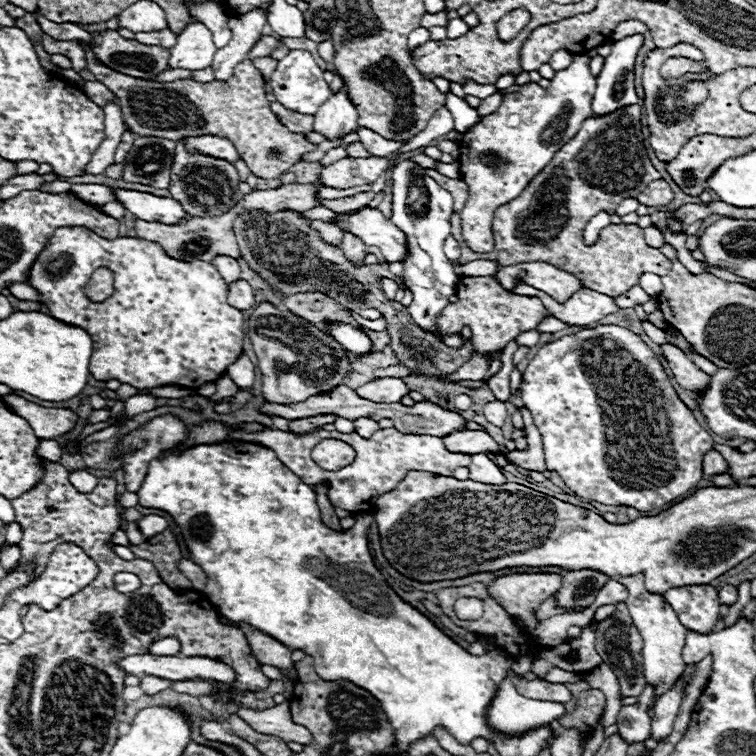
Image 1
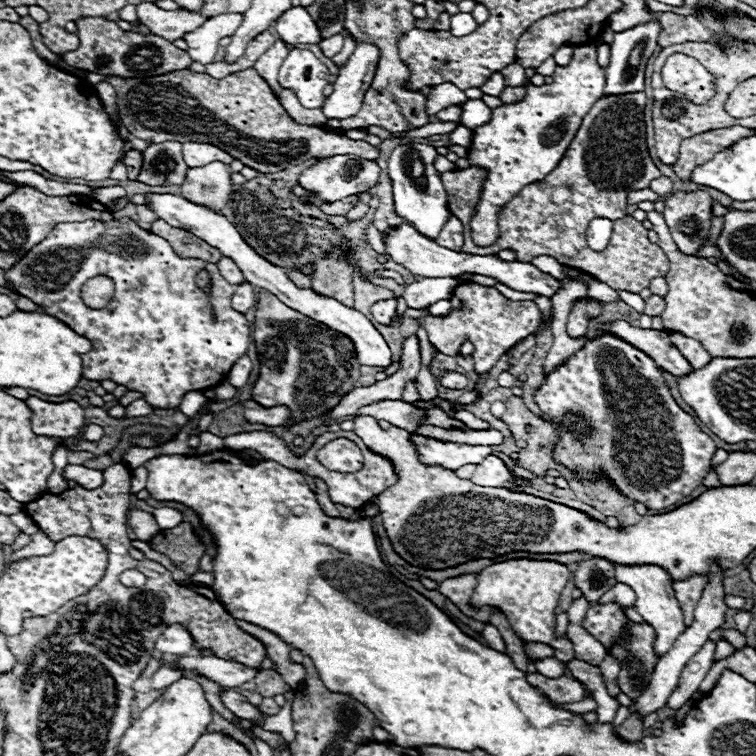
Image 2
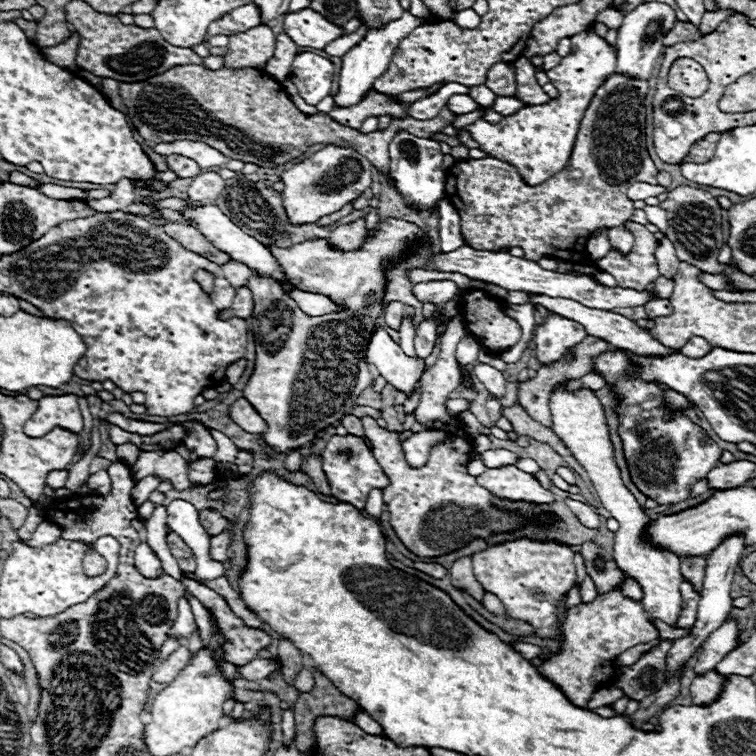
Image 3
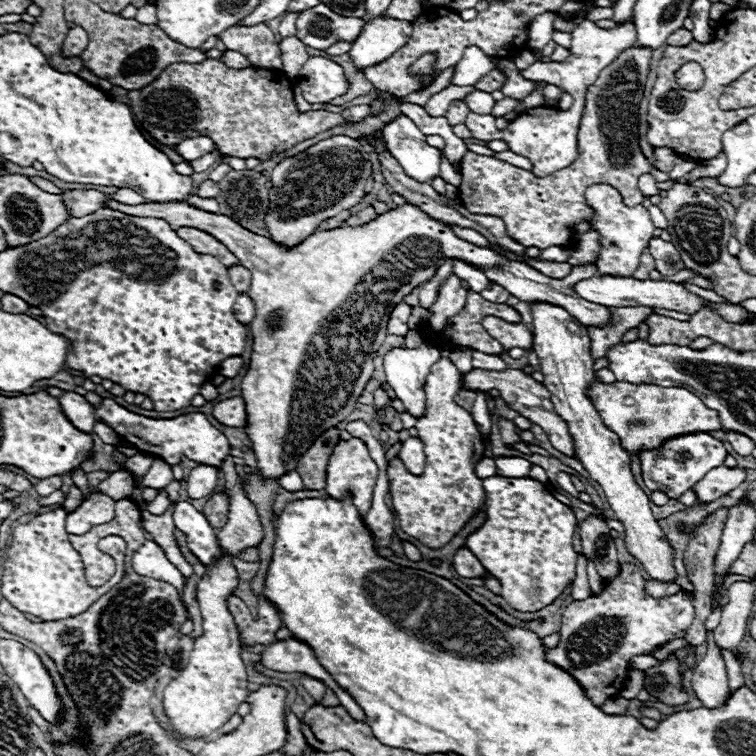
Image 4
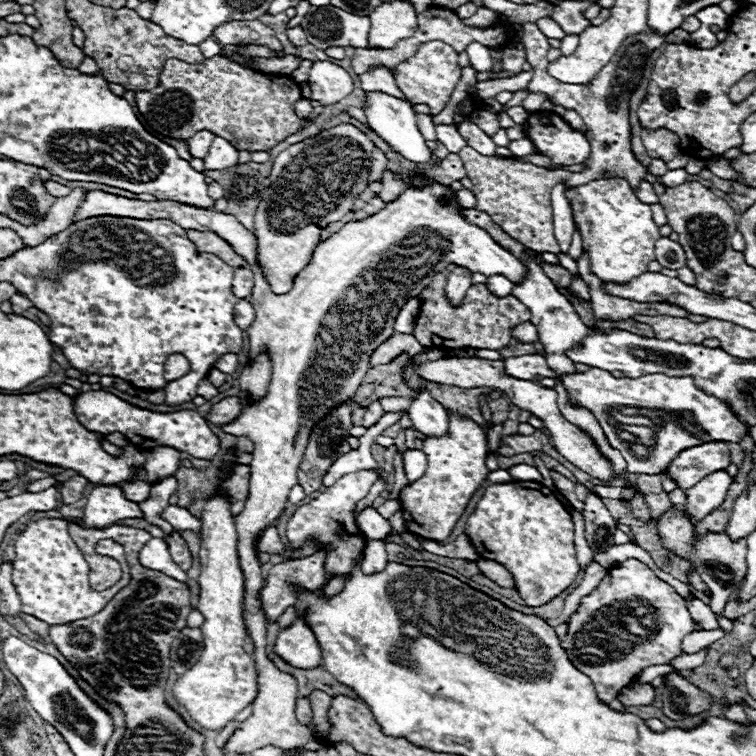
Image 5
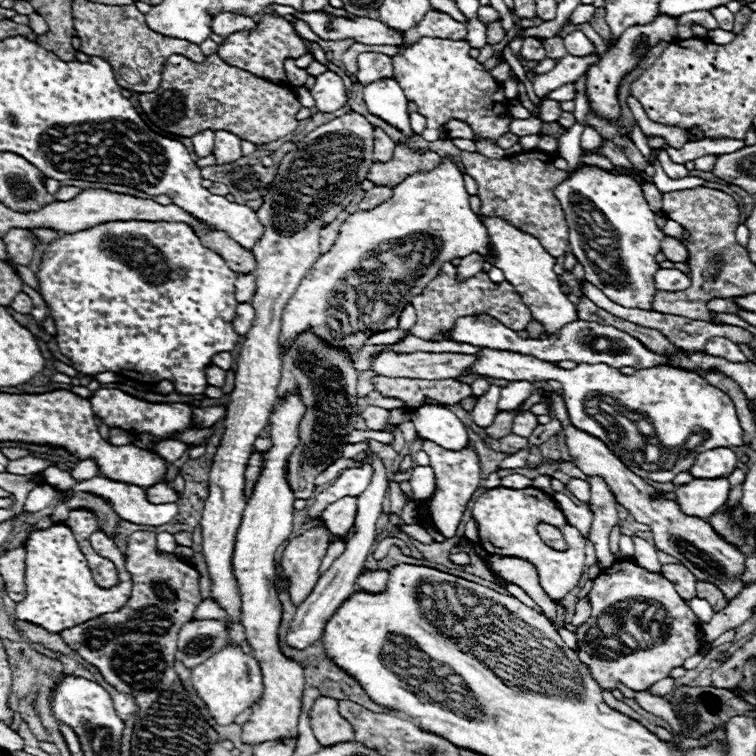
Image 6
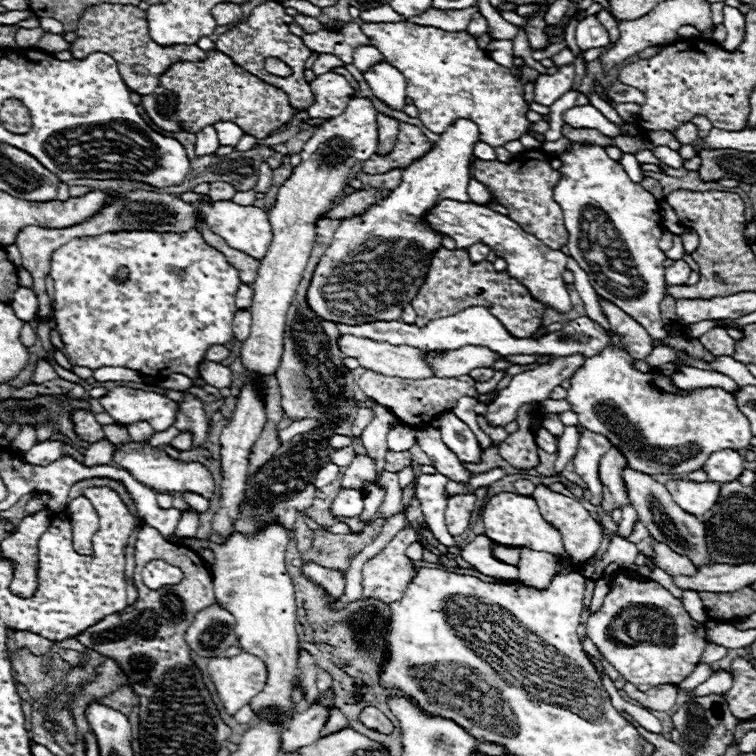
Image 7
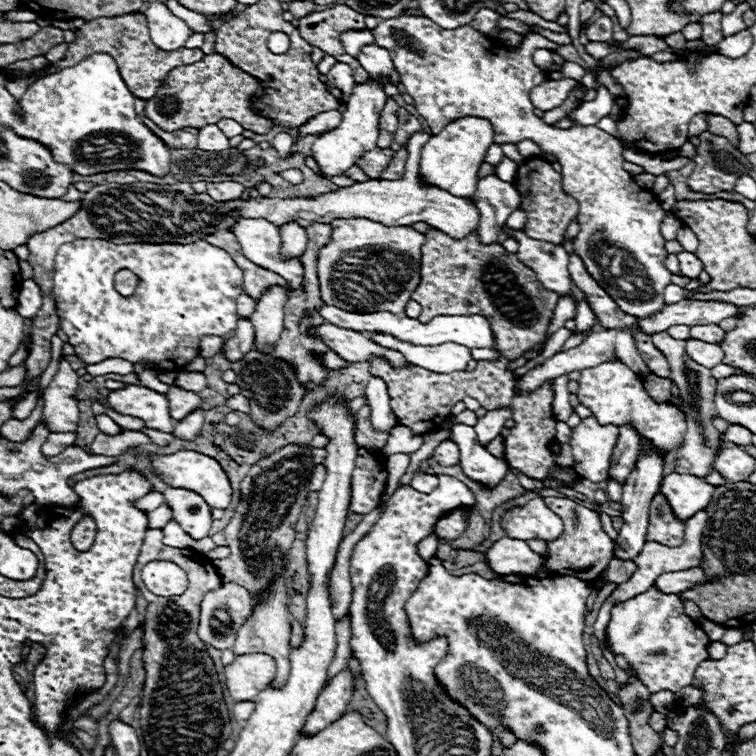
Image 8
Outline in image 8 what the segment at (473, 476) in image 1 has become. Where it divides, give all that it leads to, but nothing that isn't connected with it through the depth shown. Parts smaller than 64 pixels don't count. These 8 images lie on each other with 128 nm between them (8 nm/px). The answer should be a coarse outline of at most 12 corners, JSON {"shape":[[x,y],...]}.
{"shape":[[542,498],[510,506],[500,528],[514,540],[552,542],[562,520]]}

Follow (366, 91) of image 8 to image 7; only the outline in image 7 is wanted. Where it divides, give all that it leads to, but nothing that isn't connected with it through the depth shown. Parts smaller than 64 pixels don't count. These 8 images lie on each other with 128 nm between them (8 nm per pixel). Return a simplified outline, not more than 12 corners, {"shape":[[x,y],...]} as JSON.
{"shape":[[352,98],[306,140],[268,208],[240,360],[276,374],[316,222],[378,146]]}

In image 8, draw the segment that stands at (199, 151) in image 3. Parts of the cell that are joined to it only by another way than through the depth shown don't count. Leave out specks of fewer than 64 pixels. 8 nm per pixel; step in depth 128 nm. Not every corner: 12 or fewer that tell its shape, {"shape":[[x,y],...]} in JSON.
{"shape":[[216,124],[200,128],[198,148],[220,152],[228,138]]}

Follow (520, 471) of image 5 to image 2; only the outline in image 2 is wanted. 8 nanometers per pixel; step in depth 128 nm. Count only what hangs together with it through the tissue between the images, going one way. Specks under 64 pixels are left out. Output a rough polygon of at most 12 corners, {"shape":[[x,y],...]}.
{"shape":[[412,434],[416,458],[458,470],[492,454],[490,446],[448,444]]}

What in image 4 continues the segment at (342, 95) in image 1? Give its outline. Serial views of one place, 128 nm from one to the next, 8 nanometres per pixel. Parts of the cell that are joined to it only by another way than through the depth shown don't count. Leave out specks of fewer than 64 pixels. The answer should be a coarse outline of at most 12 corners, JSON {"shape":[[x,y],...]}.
{"shape":[[370,18],[350,48],[356,68],[390,58],[412,34],[412,22]]}

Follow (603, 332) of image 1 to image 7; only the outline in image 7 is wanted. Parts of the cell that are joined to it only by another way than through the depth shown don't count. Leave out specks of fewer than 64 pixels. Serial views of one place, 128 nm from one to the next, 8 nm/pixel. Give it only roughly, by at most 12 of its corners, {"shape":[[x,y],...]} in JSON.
{"shape":[[736,450],[710,454],[702,470],[712,482],[732,482],[744,472]]}

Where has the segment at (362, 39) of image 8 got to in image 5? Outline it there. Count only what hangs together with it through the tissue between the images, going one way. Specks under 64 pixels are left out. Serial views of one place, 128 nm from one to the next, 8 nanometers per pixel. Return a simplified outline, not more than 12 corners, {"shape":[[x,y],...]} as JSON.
{"shape":[[382,66],[360,76],[364,92],[384,92],[404,98],[392,74]]}

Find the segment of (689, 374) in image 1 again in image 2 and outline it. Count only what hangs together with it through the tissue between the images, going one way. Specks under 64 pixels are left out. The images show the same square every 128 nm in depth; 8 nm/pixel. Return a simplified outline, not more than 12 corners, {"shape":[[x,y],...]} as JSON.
{"shape":[[624,320],[604,332],[646,352],[660,368],[682,378],[690,362],[666,332],[634,328]]}

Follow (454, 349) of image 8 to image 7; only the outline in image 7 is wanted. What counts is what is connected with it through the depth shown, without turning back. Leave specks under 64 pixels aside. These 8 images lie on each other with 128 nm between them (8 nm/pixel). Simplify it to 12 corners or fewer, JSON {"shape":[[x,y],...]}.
{"shape":[[486,346],[448,350],[430,364],[438,378],[490,368],[500,356]]}

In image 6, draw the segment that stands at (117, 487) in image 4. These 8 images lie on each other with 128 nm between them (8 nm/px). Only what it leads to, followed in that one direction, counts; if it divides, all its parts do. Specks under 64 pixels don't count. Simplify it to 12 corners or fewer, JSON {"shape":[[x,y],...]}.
{"shape":[[166,484],[146,488],[148,502],[178,502],[180,496]]}

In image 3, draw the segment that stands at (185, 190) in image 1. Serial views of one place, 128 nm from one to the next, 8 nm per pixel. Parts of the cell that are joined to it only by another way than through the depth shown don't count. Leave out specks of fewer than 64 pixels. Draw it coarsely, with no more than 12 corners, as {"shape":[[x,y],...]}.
{"shape":[[202,172],[188,186],[188,200],[214,202],[226,182]]}

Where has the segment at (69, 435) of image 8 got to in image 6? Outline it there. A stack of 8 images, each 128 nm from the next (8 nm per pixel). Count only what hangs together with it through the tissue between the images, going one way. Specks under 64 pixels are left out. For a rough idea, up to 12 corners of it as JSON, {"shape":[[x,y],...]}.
{"shape":[[34,456],[8,462],[8,474],[36,474],[48,468],[48,460]]}

